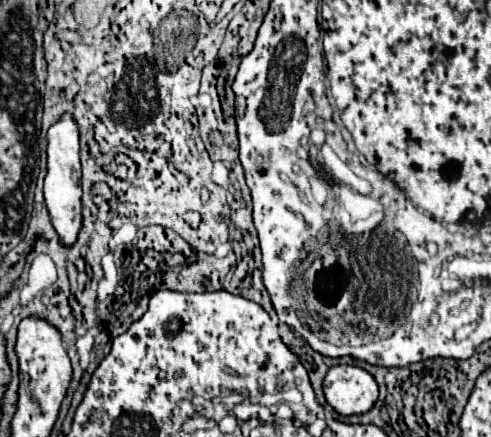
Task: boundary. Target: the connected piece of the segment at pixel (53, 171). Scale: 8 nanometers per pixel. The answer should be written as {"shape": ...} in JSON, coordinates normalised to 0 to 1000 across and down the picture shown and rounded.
{"shape":[[[128,263],[108,291],[96,300],[100,336],[96,336],[96,405],[92,405],[92,465],[104,492],[104,510],[120,538],[120,551],[132,565],[149,565],[157,538],[169,519],[169,469],[165,469],[165,378],[161,378],[161,300],[149,268]]]}

